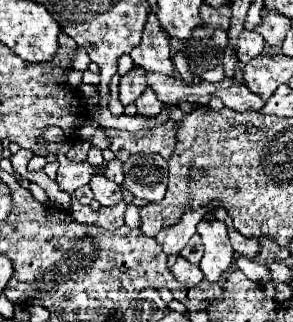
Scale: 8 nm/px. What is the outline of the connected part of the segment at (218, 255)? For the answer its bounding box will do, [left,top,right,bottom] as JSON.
[198,221,234,283]

